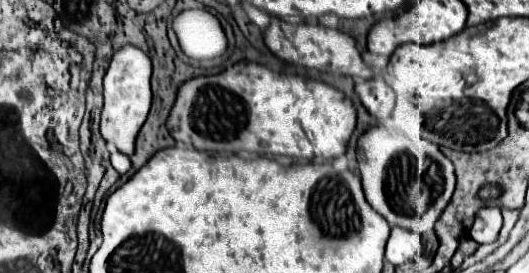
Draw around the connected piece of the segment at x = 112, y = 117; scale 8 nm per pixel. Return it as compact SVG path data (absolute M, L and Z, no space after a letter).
M125 45L113 55L111 65L103 77L105 105L101 111L99 131L107 143L115 145L123 155L129 155L129 157L135 153L135 137L141 125L145 123L149 107L151 107L149 79L151 79L151 61L141 49L133 45Z

